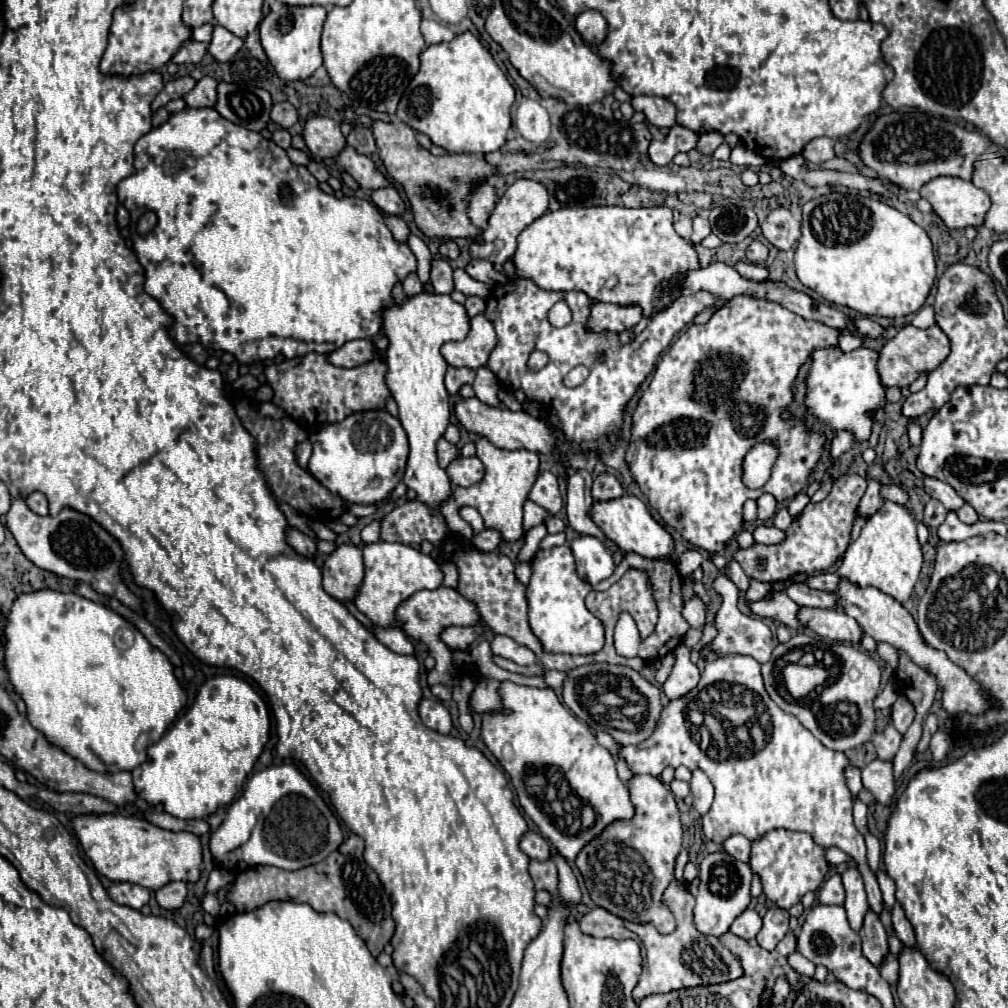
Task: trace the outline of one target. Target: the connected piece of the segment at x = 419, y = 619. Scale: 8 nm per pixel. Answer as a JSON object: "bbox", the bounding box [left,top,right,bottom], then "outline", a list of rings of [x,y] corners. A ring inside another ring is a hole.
{"bbox":[397,586,481,684],"outline":[[[439,586],[437,590],[421,590],[417,594],[413,594],[409,600],[405,600],[399,608],[397,608],[397,620],[403,624],[403,630],[407,636],[417,638],[421,642],[427,642],[429,646],[429,654],[433,658],[437,658],[435,668],[429,672],[429,684],[457,684],[455,672],[453,672],[453,660],[451,654],[447,650],[447,646],[443,646],[443,642],[439,640],[439,632],[447,626],[475,626],[481,624],[481,614],[477,610],[477,604],[467,600],[463,594],[459,594],[453,588],[447,586]]]}

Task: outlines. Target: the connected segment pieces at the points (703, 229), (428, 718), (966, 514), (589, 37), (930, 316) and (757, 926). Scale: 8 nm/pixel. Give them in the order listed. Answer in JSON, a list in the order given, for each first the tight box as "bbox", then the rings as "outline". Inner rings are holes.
[{"bbox":[691,214,711,244],"outline":[[[697,214],[697,216],[693,218],[693,234],[691,234],[691,242],[693,242],[693,244],[699,244],[709,232],[711,232],[709,220],[707,220],[705,216]]]},{"bbox":[419,698,453,734],"outline":[[[423,698],[419,704],[419,716],[427,728],[437,730],[441,734],[449,734],[453,728],[453,720],[451,720],[449,710],[437,698],[433,698],[433,700]]]},{"bbox":[957,502,979,524],"outline":[[[967,502],[957,510],[957,516],[959,516],[959,520],[961,520],[961,522],[965,522],[965,524],[973,524],[973,522],[977,522],[977,520],[979,520],[977,512],[975,512]]]},{"bbox":[575,10,607,46],"outline":[[[585,10],[583,14],[579,14],[575,28],[583,36],[583,40],[593,46],[599,46],[607,38],[607,22],[597,10]]]},{"bbox":[911,304,935,328],"outline":[[[925,304],[913,318],[911,322],[913,326],[917,328],[929,328],[929,326],[935,326],[935,314],[933,314],[933,308],[929,304]]]},{"bbox":[731,910,761,940],"outline":[[[745,910],[733,924],[731,932],[743,940],[751,940],[761,930],[761,916],[755,910]]]}]

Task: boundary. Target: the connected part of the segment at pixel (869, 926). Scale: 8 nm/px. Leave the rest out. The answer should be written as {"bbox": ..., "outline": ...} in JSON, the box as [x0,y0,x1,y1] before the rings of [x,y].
{"bbox":[859,908,889,966],"outline":[[[871,908],[865,914],[865,922],[863,922],[859,936],[863,940],[863,954],[869,958],[869,962],[879,966],[883,962],[883,956],[887,954],[889,946],[887,946],[885,926],[881,924],[879,914],[875,914]]]}

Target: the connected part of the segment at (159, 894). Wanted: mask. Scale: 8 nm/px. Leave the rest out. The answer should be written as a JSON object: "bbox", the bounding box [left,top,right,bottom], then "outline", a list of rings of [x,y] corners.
{"bbox":[155,882,187,910],"outline":[[[169,882],[167,886],[163,886],[161,890],[155,892],[155,898],[157,898],[159,906],[163,906],[167,910],[179,910],[187,898],[187,886],[183,882]]]}

